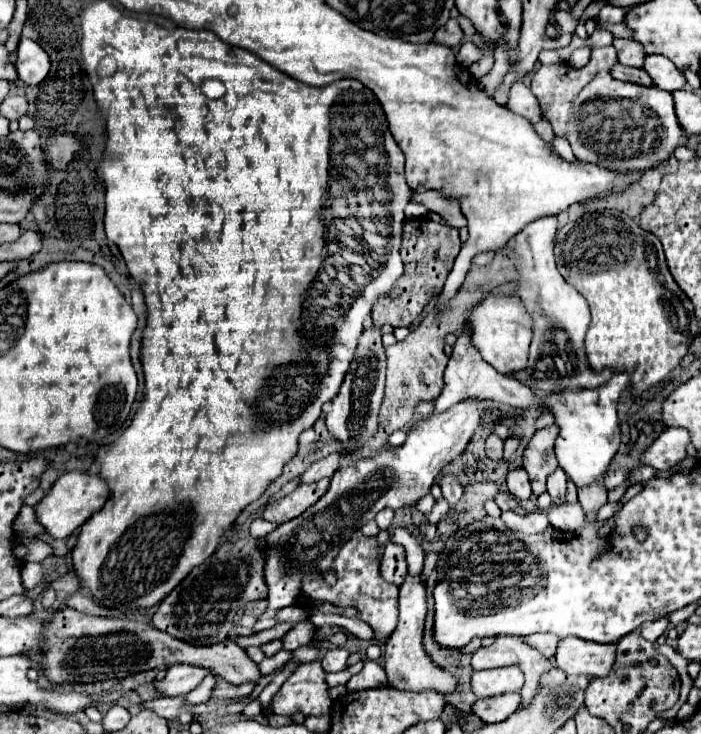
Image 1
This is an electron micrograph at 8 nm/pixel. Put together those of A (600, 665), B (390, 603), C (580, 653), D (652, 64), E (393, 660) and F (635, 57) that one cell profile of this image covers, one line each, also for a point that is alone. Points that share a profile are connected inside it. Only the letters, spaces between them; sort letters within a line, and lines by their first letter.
A C
B
D
E
F

